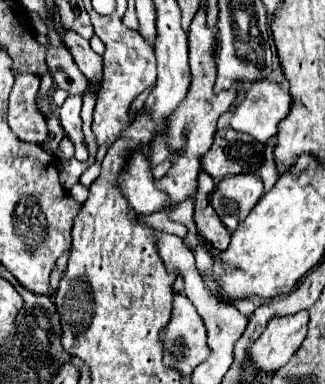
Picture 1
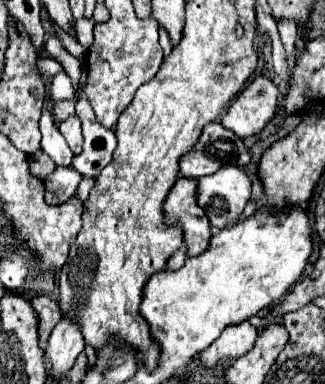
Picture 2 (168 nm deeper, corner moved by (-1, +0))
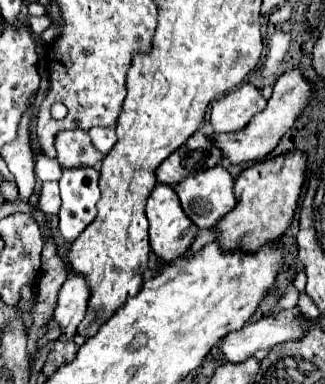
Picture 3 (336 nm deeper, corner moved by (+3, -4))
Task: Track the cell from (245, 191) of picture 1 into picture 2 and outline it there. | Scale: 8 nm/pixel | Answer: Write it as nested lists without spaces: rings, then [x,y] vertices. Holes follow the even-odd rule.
[[[224,166],[218,172],[214,172],[212,176],[204,176],[204,178],[198,180],[196,204],[200,204],[200,208],[204,208],[204,212],[206,212],[212,226],[224,228],[224,226],[230,226],[238,220],[238,216],[242,214],[244,206],[250,200],[250,190],[252,190],[252,182],[248,180],[248,176],[242,168]]]

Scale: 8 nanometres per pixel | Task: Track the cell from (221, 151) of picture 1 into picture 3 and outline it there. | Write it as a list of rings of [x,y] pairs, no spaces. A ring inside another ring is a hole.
[[[194,132],[184,146],[180,146],[172,156],[168,156],[156,170],[156,178],[162,184],[176,186],[186,176],[192,176],[196,172],[208,170],[222,162],[222,152],[212,144],[212,138]]]

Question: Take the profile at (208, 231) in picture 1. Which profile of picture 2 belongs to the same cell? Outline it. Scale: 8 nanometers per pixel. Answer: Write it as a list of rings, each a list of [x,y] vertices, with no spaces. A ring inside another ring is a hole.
[[[180,176],[174,182],[164,200],[164,224],[180,226],[188,248],[186,256],[198,256],[204,252],[204,242],[210,240],[210,224],[204,210],[196,204],[196,180]]]

